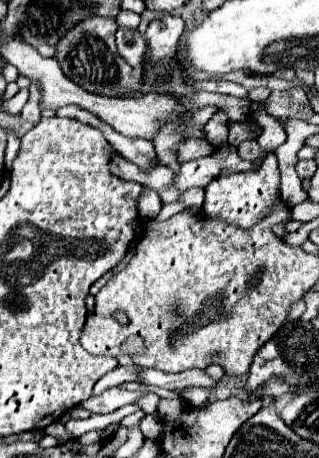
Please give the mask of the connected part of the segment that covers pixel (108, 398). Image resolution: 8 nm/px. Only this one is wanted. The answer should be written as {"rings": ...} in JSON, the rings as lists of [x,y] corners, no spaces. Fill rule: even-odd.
{"rings":[[[109,388],[99,396],[91,396],[81,406],[93,414],[109,414],[121,406],[133,404],[143,392],[129,392],[125,388]]]}

